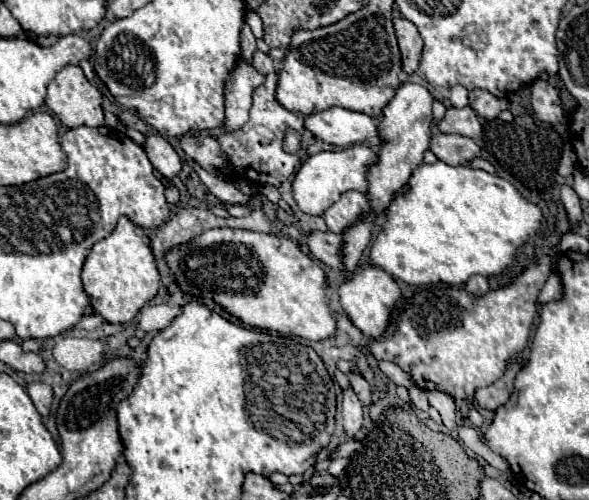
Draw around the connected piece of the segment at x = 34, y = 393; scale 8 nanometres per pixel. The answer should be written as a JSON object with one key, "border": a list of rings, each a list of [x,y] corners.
{"border":[[[30,383],[28,385],[28,395],[34,401],[36,409],[40,411],[42,417],[48,417],[50,405],[52,405],[52,389],[46,383]]]}

